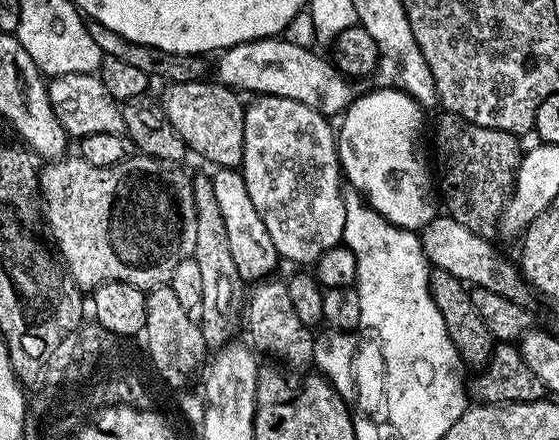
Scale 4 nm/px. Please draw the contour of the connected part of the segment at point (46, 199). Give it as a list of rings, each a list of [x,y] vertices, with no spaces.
[[[63,156],[58,160],[51,160],[38,171],[39,173],[39,191],[41,195],[41,218],[45,223],[45,230],[51,233],[51,238],[55,241],[54,249],[69,275],[70,281],[74,282],[83,292],[94,292],[105,282],[124,282],[130,286],[135,286],[144,292],[156,290],[158,286],[165,286],[170,283],[177,264],[181,260],[192,257],[197,244],[197,208],[193,202],[193,181],[192,175],[186,174],[183,168],[172,168],[166,162],[158,162],[156,158],[146,156],[132,156],[123,162],[118,162],[115,166],[94,166],[85,161],[85,159],[72,156]]]

